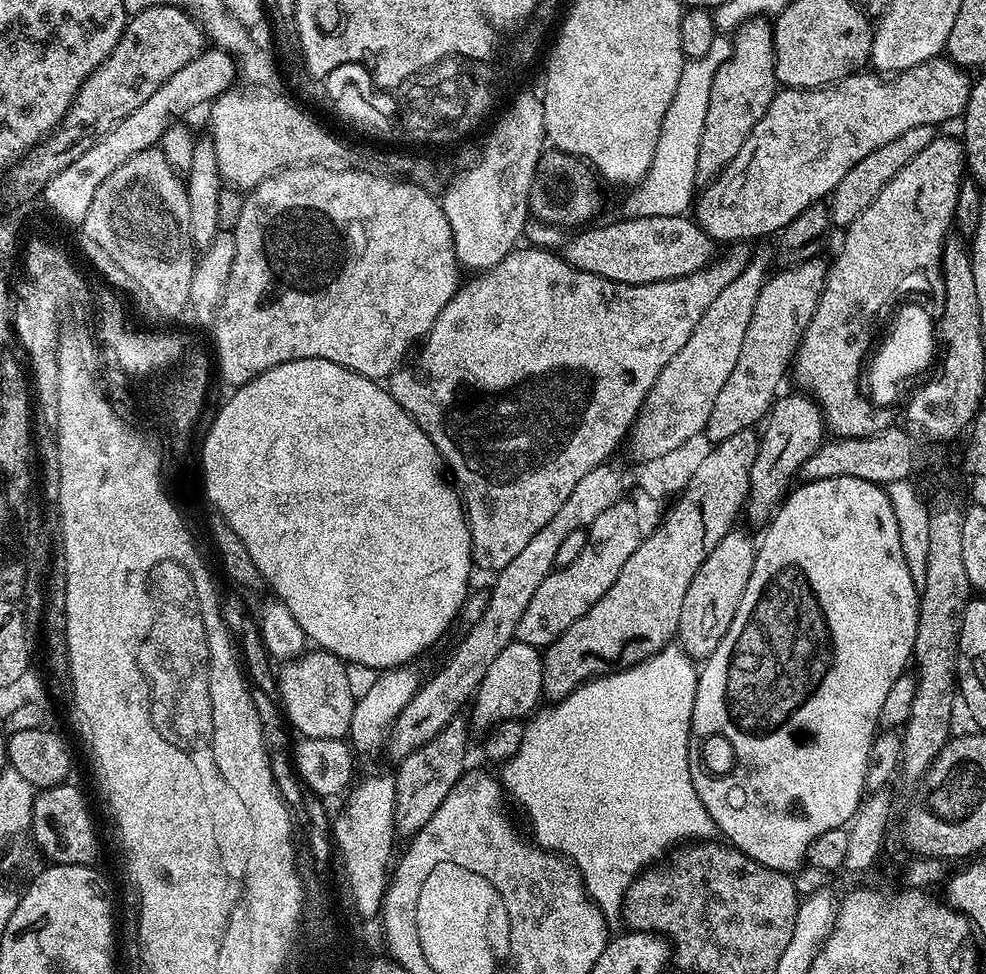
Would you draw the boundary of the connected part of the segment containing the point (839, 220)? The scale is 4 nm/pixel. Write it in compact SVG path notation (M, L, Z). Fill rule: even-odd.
M931 124L914 126L914 130L898 134L894 142L886 142L886 146L878 146L878 150L866 154L866 158L862 158L862 162L858 162L858 166L854 166L854 170L850 170L850 174L846 174L846 178L842 178L842 182L838 182L838 186L832 191L828 214L832 217L833 225L837 229L840 227L840 230L847 229L848 225L862 214L862 210L866 210L866 206L870 206L870 202L878 198L886 182L890 182L890 178L894 178L894 174L898 174L902 166L906 166L915 156L922 154L922 150L926 150L926 146L930 146L930 142L935 140L937 135L937 129Z

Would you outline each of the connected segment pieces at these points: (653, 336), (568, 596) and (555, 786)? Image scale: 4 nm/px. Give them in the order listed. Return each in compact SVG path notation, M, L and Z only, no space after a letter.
M517 246L512 249L510 254L506 254L506 258L502 258L502 262L498 266L489 268L483 274L475 275L472 281L465 283L463 286L457 288L456 293L450 298L450 302L446 302L446 306L442 306L442 314L438 314L438 318L434 322L434 326L430 329L427 336L422 341L420 353L416 357L413 355L408 363L396 369L386 381L388 393L396 399L398 406L402 406L402 410L406 410L406 414L410 418L414 418L414 422L426 434L426 438L430 438L430 442L434 442L434 446L438 450L441 461L446 465L447 471L450 473L451 479L454 481L454 487L460 493L460 501L464 504L464 517L468 520L468 529L470 530L470 538L472 539L472 563L477 569L485 568L489 574L501 572L504 567L509 564L512 559L517 556L521 550L530 546L530 538L534 538L534 534L538 534L538 530L542 530L542 526L546 526L546 522L550 522L550 518L554 518L554 514L558 514L558 510L562 510L562 502L566 502L566 498L570 498L570 494L574 490L574 486L578 486L578 482L582 482L582 478L586 478L586 474L590 474L590 470L594 470L599 464L605 463L609 459L608 455L619 446L620 443L625 443L626 437L632 431L632 423L636 421L636 416L640 413L640 407L644 404L644 399L650 394L650 390L654 386L654 382L658 378L658 374L662 374L662 366L666 366L666 362L670 362L681 350L682 346L686 345L686 340L694 331L694 326L698 325L698 320L702 318L706 310L709 309L711 302L734 278L738 278L743 272L743 268L747 266L750 252L744 246L732 246L724 257L713 259L712 263L707 268L698 270L694 274L686 274L682 278L674 278L666 282L658 282L657 284L615 284L606 278L598 278L594 274L586 274L582 270L578 270L565 263L563 257L558 255L555 251L547 248L535 246Z
M629 498L617 500L614 506L602 510L598 518L586 529L588 537L586 546L582 546L582 554L574 558L574 562L557 567L548 573L547 578L534 590L534 598L530 598L530 606L526 606L526 614L522 614L522 622L518 622L516 640L529 643L530 646L543 650L560 637L582 614L594 606L614 586L614 578L618 578L622 566L638 546L652 533L654 521L648 512L643 512Z
M679 646L663 648L658 654L654 654L649 660L644 660L640 664L635 664L633 668L622 668L606 676L597 676L575 688L569 696L563 696L548 706L552 708L546 709L545 712L537 711L524 724L522 746L518 746L518 754L514 754L514 758L510 758L502 765L504 772L502 787L510 797L511 803L520 804L521 810L528 815L528 824L532 827L531 839L544 851L557 853L564 859L572 861L572 865L579 870L580 877L584 879L584 889L588 891L588 896L609 922L615 921L615 916L617 919L621 915L626 890L641 872L663 861L670 850L685 842L708 842L717 835L716 823L710 818L710 814L706 814L706 806L702 806L702 798L698 798L698 790L694 790L693 764L688 753L688 744L693 740L692 715L697 679L697 665Z

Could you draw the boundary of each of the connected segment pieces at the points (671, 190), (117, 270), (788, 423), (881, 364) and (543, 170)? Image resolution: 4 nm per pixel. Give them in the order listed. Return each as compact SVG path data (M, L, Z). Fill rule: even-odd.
M717 38L702 58L685 63L682 78L678 78L678 90L674 90L674 99L670 102L670 110L666 110L666 118L662 118L662 130L658 134L658 146L650 162L650 170L631 191L633 194L627 212L629 217L670 218L685 215L693 207L698 192L698 142L702 138L702 126L706 126L710 86L714 86L714 74L718 74L722 65L731 59L731 39Z
M153 146L134 154L132 158L122 162L122 166L118 166L118 170L114 170L114 174L110 174L110 178L106 178L106 182L102 182L102 186L98 186L98 194L94 194L94 202L90 202L90 210L86 210L86 218L83 224L79 225L78 232L80 232L80 244L84 247L84 252L88 255L88 260L93 264L95 270L100 275L105 276L105 283L110 288L123 294L128 300L129 298L132 299L132 304L136 307L137 314L142 319L149 320L147 322L149 325L164 326L169 322L176 322L176 319L183 314L184 307L189 307L190 278L194 274L198 259L197 253L194 251L192 235L190 234L190 198L181 173L172 169L170 162L164 157L164 153L159 147Z
M807 394L796 395L800 396L781 395L775 399L762 424L764 432L762 431L760 436L760 449L750 472L750 490L746 501L746 516L748 512L749 518L754 523L760 524L759 526L767 525L778 505L793 487L792 476L794 480L794 477L799 473L800 465L806 462L806 458L810 458L810 454L817 452L826 440L826 425L824 423L824 414L820 411L820 405Z
M906 304L896 314L890 334L885 338L866 374L869 399L876 407L891 407L896 388L904 381L925 372L936 356L936 322L929 312L918 304Z
M545 151L536 167L536 180L532 183L528 199L531 215L541 225L551 225L561 230L579 229L595 221L592 219L595 218L596 211L600 208L599 186L601 187L595 171L584 161L574 156L567 156L564 152Z

